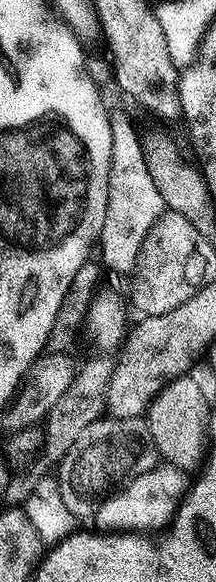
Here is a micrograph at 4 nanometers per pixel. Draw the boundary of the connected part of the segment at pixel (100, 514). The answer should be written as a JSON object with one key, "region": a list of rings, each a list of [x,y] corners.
{"region":[[[168,463],[158,464],[157,468],[147,471],[147,475],[139,475],[131,484],[126,485],[103,507],[99,507],[97,514],[91,521],[98,530],[109,535],[123,533],[135,533],[138,535],[148,534],[150,531],[161,531],[168,526],[177,513],[177,508],[185,500],[186,493],[191,488],[191,481],[186,470],[176,469]]]}

